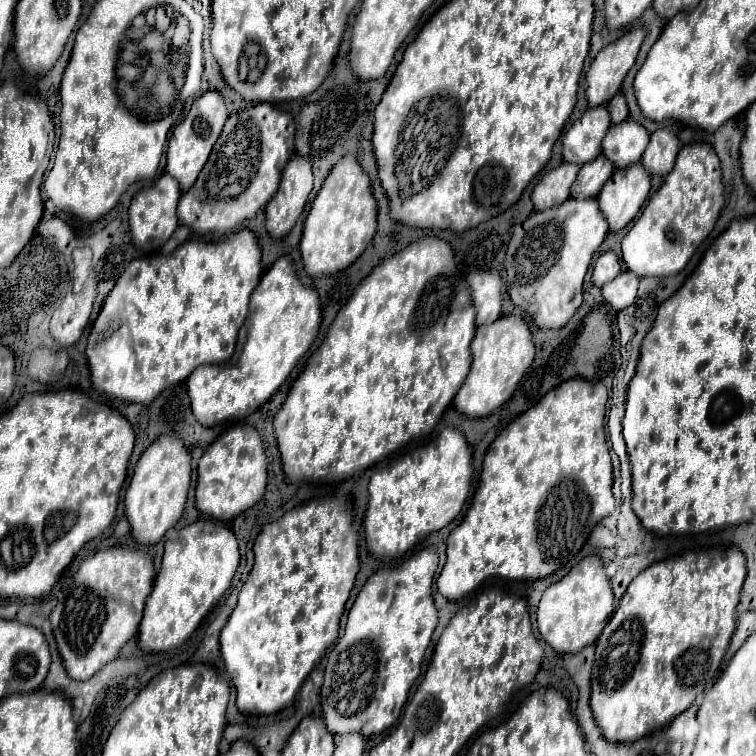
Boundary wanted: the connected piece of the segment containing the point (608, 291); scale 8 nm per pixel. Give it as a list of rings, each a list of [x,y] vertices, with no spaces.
[[[632,271],[620,273],[612,283],[606,283],[602,287],[604,301],[610,303],[616,311],[630,307],[636,301],[636,291],[638,291],[638,275],[634,275]]]

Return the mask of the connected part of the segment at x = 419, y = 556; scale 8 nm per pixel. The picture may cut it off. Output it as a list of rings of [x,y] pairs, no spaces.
[[[424,547],[410,555],[394,569],[376,571],[360,589],[346,621],[346,633],[328,653],[324,685],[320,691],[322,713],[326,729],[336,735],[360,733],[364,737],[380,735],[396,723],[408,699],[408,691],[420,675],[420,665],[430,645],[432,631],[438,623],[438,611],[432,597],[432,581],[438,567],[438,553],[434,547]]]

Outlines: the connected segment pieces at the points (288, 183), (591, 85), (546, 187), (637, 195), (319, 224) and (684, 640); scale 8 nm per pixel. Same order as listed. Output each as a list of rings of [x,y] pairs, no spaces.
[[[294,155],[294,159],[290,161],[290,167],[286,167],[286,171],[282,173],[282,183],[278,187],[278,193],[266,205],[266,229],[272,239],[280,239],[290,233],[290,229],[296,225],[298,217],[302,215],[302,211],[306,207],[306,199],[308,199],[310,191],[312,191],[310,163],[306,163],[306,159],[298,159]]]
[[[636,27],[596,55],[586,73],[586,99],[590,107],[606,105],[616,93],[620,93],[622,81],[634,65],[644,37],[644,29]]]
[[[562,163],[560,167],[548,171],[532,191],[532,203],[536,211],[546,211],[564,203],[570,197],[570,185],[578,175],[578,165]]]
[[[640,163],[616,171],[606,181],[606,185],[598,195],[598,203],[612,233],[622,231],[630,221],[634,221],[634,217],[646,203],[648,193],[650,193],[650,175],[642,171]]]
[[[348,155],[330,171],[322,191],[312,201],[304,223],[300,253],[308,277],[334,275],[350,267],[368,247],[376,233],[376,201],[372,197],[370,179],[362,171],[358,159]]]
[[[732,545],[698,553],[690,551],[680,557],[652,563],[632,579],[616,613],[596,641],[592,669],[590,709],[610,743],[634,743],[656,729],[664,729],[714,683],[720,659],[736,629],[736,605],[744,577],[746,557]]]

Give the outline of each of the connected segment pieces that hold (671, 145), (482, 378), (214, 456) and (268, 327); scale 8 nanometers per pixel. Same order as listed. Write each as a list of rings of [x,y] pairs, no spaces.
[[[658,129],[656,133],[652,133],[640,163],[650,175],[668,175],[674,167],[678,151],[680,151],[678,137],[670,129]]]
[[[500,317],[486,327],[478,327],[476,337],[472,341],[472,367],[468,371],[466,381],[454,397],[454,407],[458,413],[480,419],[494,413],[500,405],[504,405],[528,367],[534,361],[534,341],[532,333],[524,319],[520,317]]]
[[[240,423],[220,435],[198,461],[196,509],[218,521],[232,521],[236,515],[252,507],[266,489],[266,455],[260,433],[254,425]]]
[[[280,257],[272,265],[272,269],[262,275],[258,287],[252,293],[250,311],[246,317],[246,341],[242,349],[238,349],[232,355],[232,359],[222,365],[198,367],[186,380],[190,407],[196,419],[208,427],[208,425],[222,423],[226,419],[244,419],[250,413],[254,413],[262,403],[266,403],[278,391],[278,387],[292,373],[300,357],[310,349],[310,345],[318,335],[318,327],[320,327],[320,299],[316,289],[304,287],[292,267],[292,261],[288,257]]]

